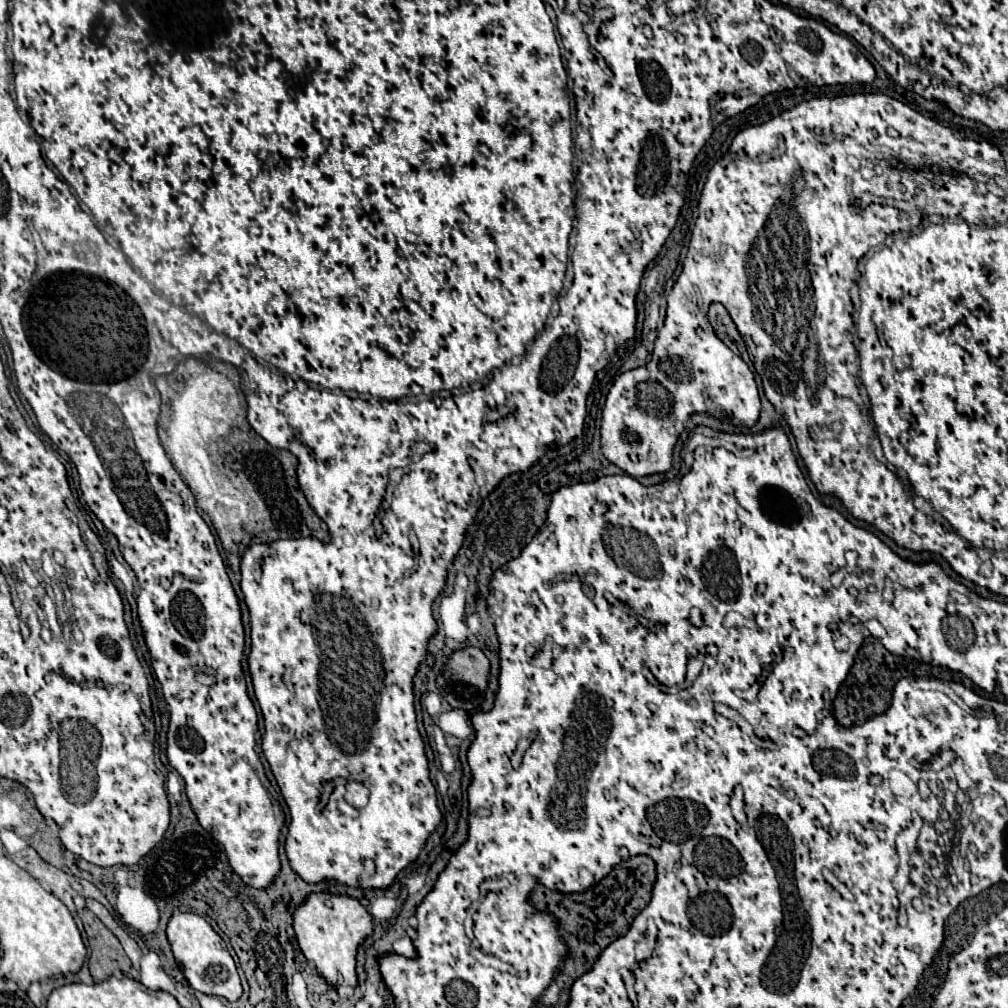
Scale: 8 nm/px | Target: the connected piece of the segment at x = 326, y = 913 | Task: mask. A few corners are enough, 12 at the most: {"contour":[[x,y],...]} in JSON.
{"contour":[[310,894],[294,912],[298,946],[352,998],[356,954],[374,924],[350,896]]}

